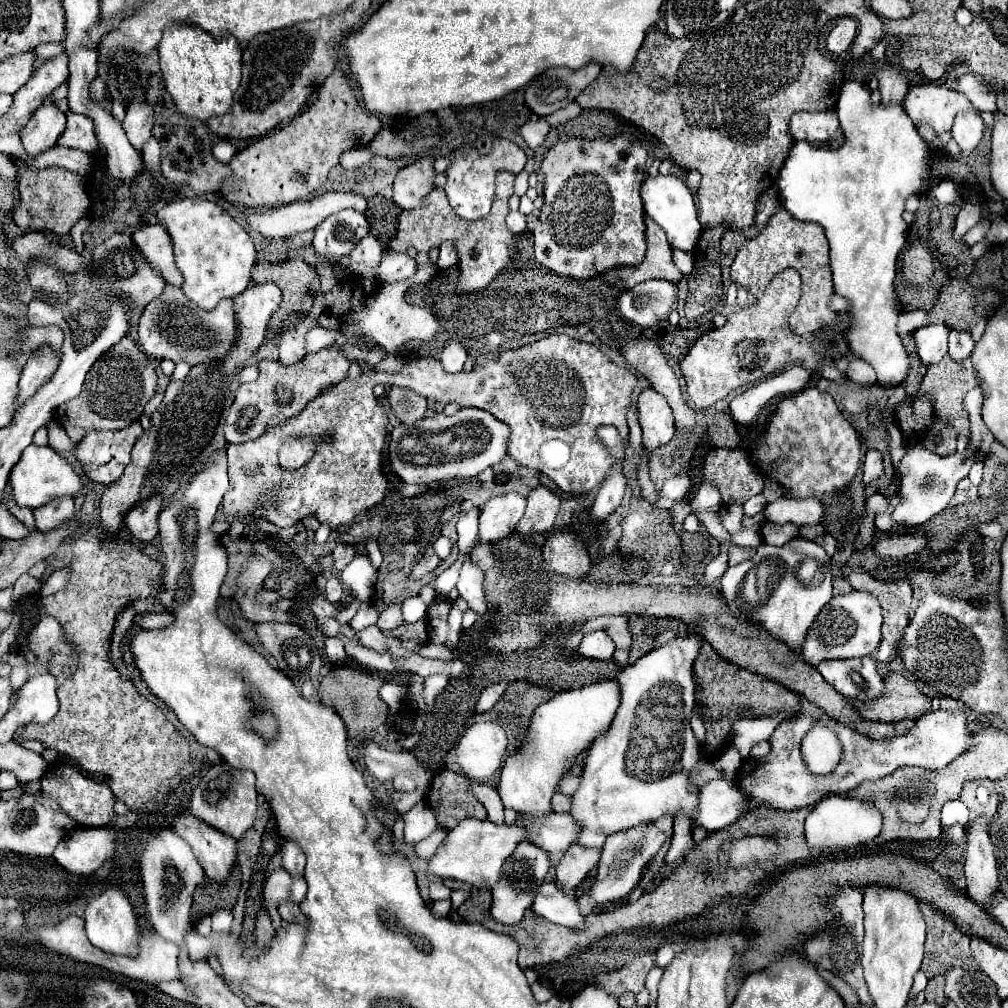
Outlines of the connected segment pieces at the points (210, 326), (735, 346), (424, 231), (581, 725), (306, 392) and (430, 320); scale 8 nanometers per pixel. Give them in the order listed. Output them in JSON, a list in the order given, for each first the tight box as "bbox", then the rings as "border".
[{"bbox":[138,284,238,366],"border":[[[166,284],[162,296],[154,298],[142,312],[138,324],[140,346],[146,356],[156,360],[168,358],[174,362],[188,362],[190,366],[220,360],[228,354],[232,344],[238,340],[238,324],[234,318],[234,300],[222,300],[214,310],[200,310],[184,296],[182,288]]]},{"bbox":[680,270,848,408],"border":[[[782,270],[768,284],[766,294],[756,304],[738,308],[728,316],[722,328],[706,332],[692,344],[688,354],[680,360],[680,370],[686,378],[690,400],[698,408],[710,408],[712,404],[724,400],[730,392],[734,392],[740,386],[740,364],[744,366],[742,376],[750,384],[760,382],[760,378],[778,374],[794,362],[808,364],[810,370],[818,370],[822,378],[848,380],[846,374],[840,372],[832,362],[814,354],[806,340],[802,340],[798,334],[786,328],[786,316],[790,316],[790,312],[796,308],[798,298],[800,298],[800,276],[794,270]]]},{"bbox":[388,172,514,292],"border":[[[498,172],[496,176],[496,194],[492,210],[482,220],[464,220],[454,214],[450,208],[450,202],[442,188],[436,188],[430,194],[430,202],[418,210],[404,210],[398,220],[398,230],[394,238],[388,244],[390,252],[406,252],[410,246],[418,252],[428,252],[434,246],[440,246],[442,242],[452,242],[456,246],[458,258],[460,258],[460,278],[458,286],[464,292],[482,290],[490,284],[496,274],[500,274],[510,262],[512,262],[512,250],[514,250],[514,234],[506,228],[506,214],[508,214],[508,198],[512,196],[514,188],[514,174],[512,172]]]},{"bbox":[498,680,618,814],"border":[[[604,680],[586,688],[560,692],[552,700],[538,706],[530,720],[524,744],[518,752],[508,756],[502,768],[498,794],[504,806],[522,814],[550,814],[554,788],[570,768],[568,762],[574,762],[582,750],[592,746],[592,740],[598,738],[598,732],[604,732],[606,726],[610,726],[618,700],[618,682]]]},{"bbox":[224,348,348,444],"border":[[[322,348],[320,352],[306,354],[302,362],[292,366],[282,366],[278,360],[260,360],[258,362],[258,380],[240,384],[236,390],[234,404],[228,408],[228,416],[224,422],[226,442],[242,444],[246,440],[254,440],[266,432],[268,426],[282,424],[286,418],[298,414],[310,400],[314,400],[320,388],[328,384],[340,382],[348,372],[348,358],[340,348]]]},{"bbox":[342,262,440,352],"border":[[[429,262],[420,265],[416,273],[403,281],[395,283],[382,283],[380,289],[370,296],[364,304],[362,310],[358,310],[356,314],[350,316],[348,322],[342,324],[342,332],[346,336],[368,336],[370,340],[374,340],[378,346],[382,346],[388,352],[394,352],[398,346],[402,346],[408,340],[422,340],[428,342],[434,338],[434,334],[440,330],[440,320],[434,314],[432,308],[420,308],[420,306],[410,306],[404,300],[405,291],[411,287],[411,284],[423,284],[430,281],[434,274],[438,272],[436,263]]]}]

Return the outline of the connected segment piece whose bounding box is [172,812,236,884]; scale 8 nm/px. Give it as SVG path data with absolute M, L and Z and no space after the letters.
M190 812L178 816L172 828L190 844L206 876L212 882L222 884L236 864L236 840L214 830L206 822L200 822Z

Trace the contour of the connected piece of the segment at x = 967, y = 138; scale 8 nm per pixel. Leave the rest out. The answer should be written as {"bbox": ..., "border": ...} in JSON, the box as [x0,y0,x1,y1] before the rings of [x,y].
{"bbox":[952,112,984,158],"border":[[[968,112],[968,114],[958,116],[958,120],[954,122],[954,128],[952,128],[952,136],[954,136],[956,144],[960,146],[962,158],[968,158],[984,136],[984,122],[982,122],[980,114]]]}

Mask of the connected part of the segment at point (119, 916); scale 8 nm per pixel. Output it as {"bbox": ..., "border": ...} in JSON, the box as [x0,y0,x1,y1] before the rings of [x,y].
{"bbox":[84,888,140,956],"border":[[[108,888],[104,890],[100,896],[96,896],[84,914],[86,920],[86,934],[88,940],[108,952],[108,954],[120,954],[120,956],[136,956],[138,954],[138,940],[140,940],[140,932],[138,932],[138,924],[136,924],[136,916],[132,910],[132,904],[128,900],[128,896],[118,890],[118,888]]]}

